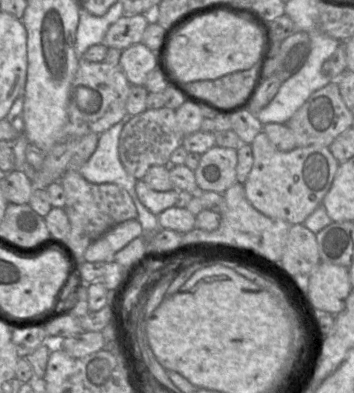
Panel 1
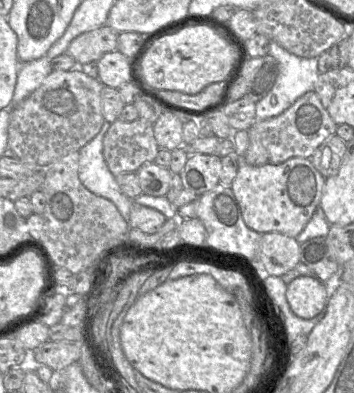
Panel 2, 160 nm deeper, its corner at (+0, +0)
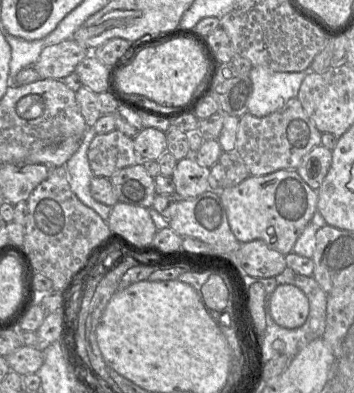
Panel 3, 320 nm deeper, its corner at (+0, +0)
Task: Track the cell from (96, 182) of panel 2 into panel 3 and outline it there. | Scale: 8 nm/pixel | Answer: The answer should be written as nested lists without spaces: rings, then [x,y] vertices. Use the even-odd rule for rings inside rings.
[[[88,127],[82,137],[79,149],[68,160],[65,167],[72,192],[84,205],[94,210],[103,220],[107,221],[111,207],[97,202],[90,194],[90,182],[94,175],[89,165],[87,152],[95,136],[94,129]]]

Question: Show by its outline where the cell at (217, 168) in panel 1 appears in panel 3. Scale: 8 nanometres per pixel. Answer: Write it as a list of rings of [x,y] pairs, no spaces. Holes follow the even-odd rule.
[[[193,155],[179,160],[171,176],[175,185],[175,193],[184,199],[203,194],[209,190],[209,174],[210,168],[197,163]]]

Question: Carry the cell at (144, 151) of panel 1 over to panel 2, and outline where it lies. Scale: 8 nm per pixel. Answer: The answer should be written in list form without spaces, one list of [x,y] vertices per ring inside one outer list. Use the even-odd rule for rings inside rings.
[[[117,119],[111,124],[103,139],[103,157],[115,177],[136,172],[143,164],[154,162],[160,148],[154,137],[153,124],[141,119],[133,122]]]

